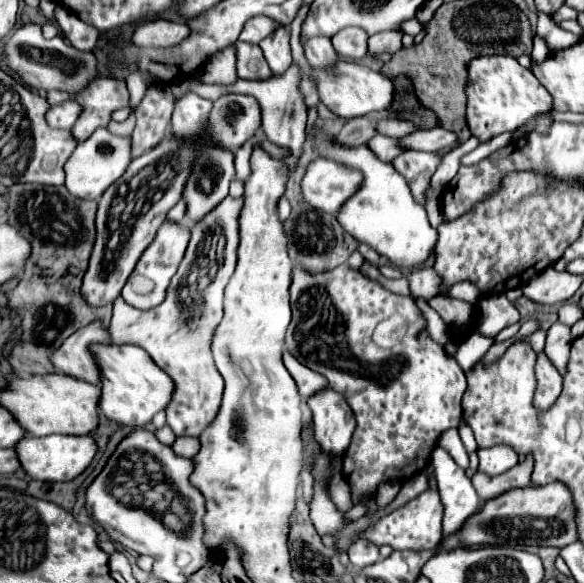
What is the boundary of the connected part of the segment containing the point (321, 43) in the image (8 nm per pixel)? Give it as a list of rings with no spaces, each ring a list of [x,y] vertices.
[[[323,35],[309,37],[307,41],[303,41],[303,51],[309,65],[313,67],[331,67],[337,61],[337,53],[331,45],[331,39]]]

